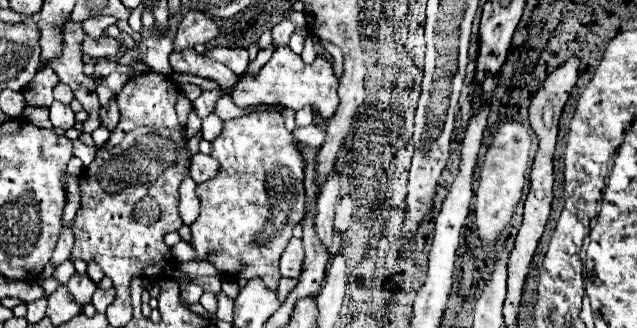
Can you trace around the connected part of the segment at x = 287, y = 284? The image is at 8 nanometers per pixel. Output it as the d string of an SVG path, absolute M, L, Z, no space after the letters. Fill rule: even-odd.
M281 278L279 286L277 286L277 296L283 302L287 298L287 294L297 286L297 278Z

